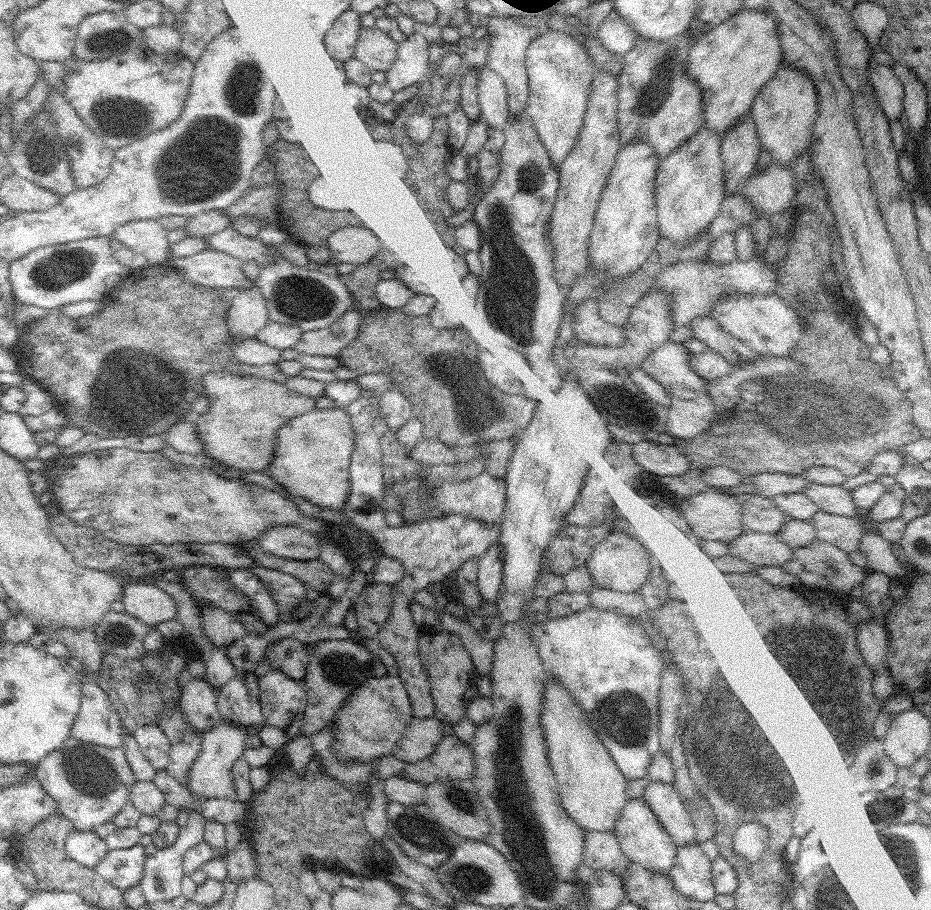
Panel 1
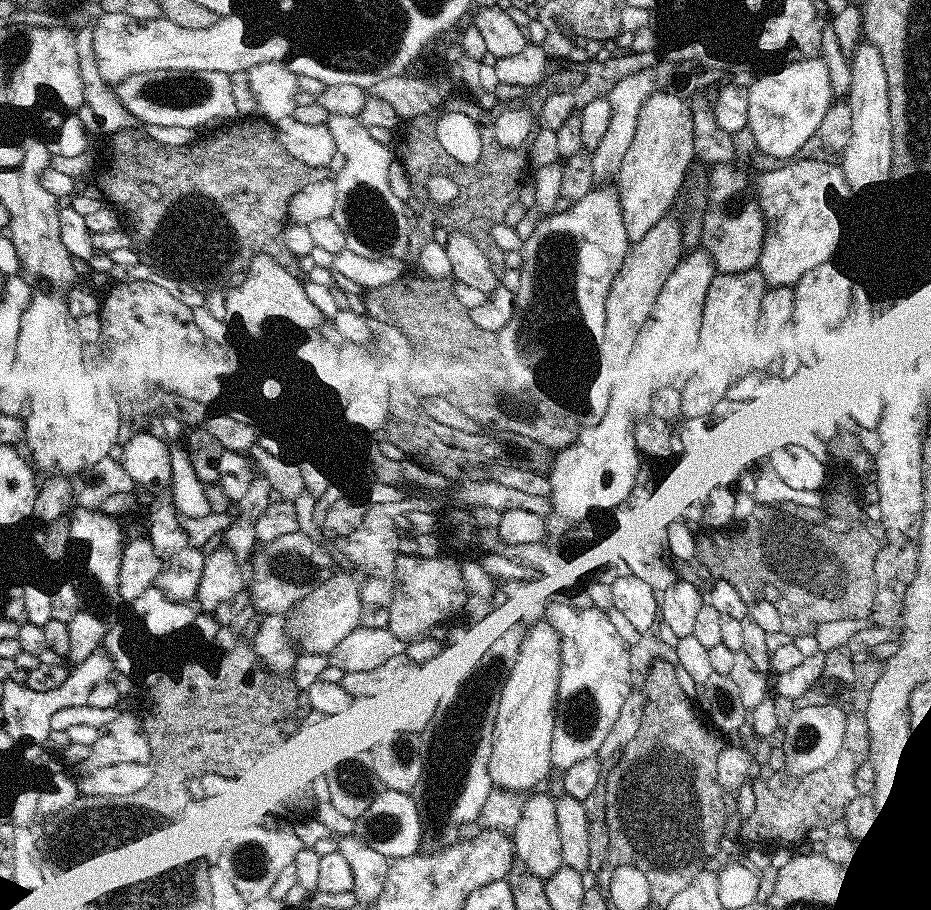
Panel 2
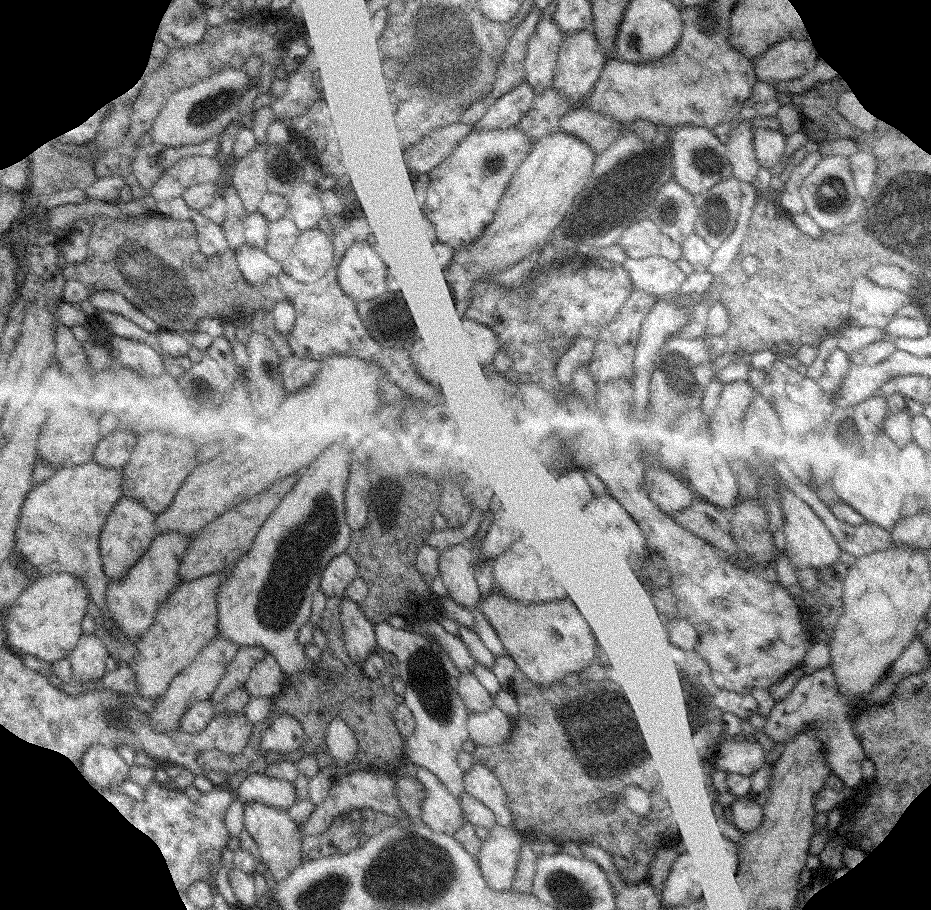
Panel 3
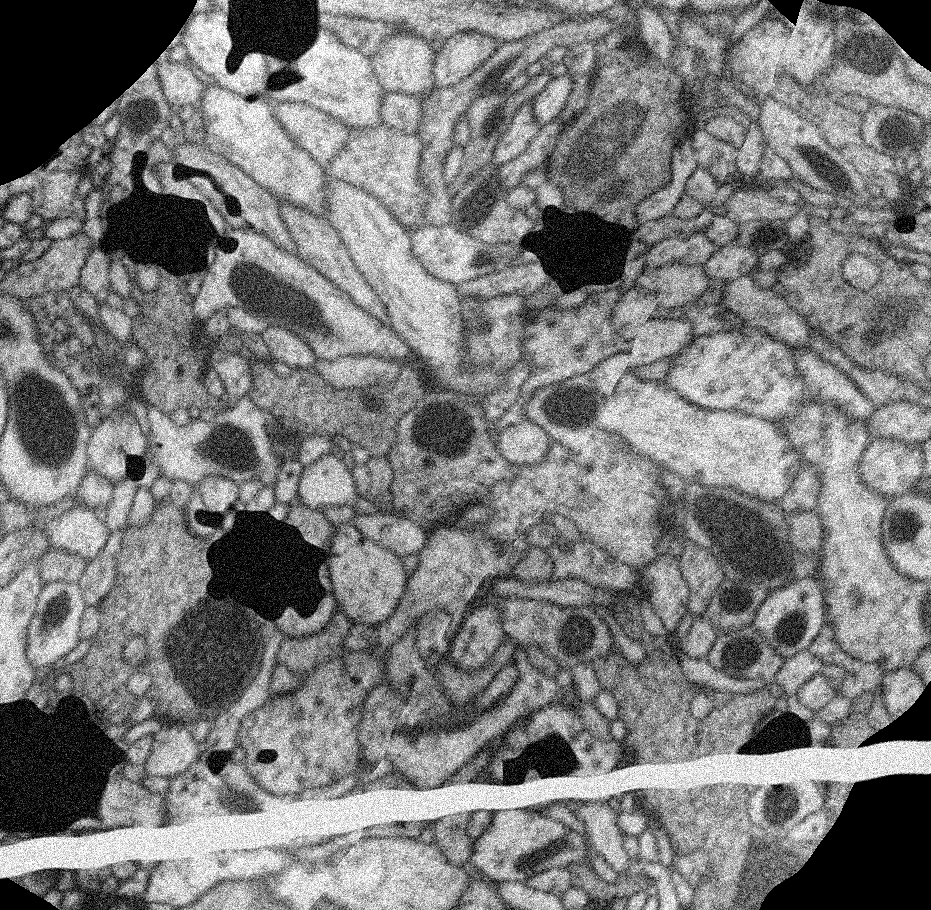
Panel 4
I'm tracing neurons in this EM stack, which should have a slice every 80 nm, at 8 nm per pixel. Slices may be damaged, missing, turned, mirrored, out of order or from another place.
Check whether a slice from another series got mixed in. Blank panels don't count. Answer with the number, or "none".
none

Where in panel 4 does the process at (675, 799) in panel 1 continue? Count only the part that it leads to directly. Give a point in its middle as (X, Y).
(911, 422)

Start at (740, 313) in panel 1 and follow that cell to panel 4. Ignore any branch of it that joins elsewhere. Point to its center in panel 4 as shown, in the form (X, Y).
(518, 138)

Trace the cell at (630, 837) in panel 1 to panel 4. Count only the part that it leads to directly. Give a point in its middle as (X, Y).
(894, 468)

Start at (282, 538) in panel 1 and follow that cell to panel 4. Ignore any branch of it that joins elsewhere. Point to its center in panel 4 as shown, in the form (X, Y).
(434, 633)

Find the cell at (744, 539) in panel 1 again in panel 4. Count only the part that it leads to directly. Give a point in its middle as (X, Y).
(729, 261)

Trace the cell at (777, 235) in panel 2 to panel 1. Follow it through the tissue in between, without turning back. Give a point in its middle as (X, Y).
(737, 56)

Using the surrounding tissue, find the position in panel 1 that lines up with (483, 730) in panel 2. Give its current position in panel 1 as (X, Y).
(539, 768)

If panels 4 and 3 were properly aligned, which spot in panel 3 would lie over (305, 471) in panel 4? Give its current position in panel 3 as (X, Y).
(445, 589)

